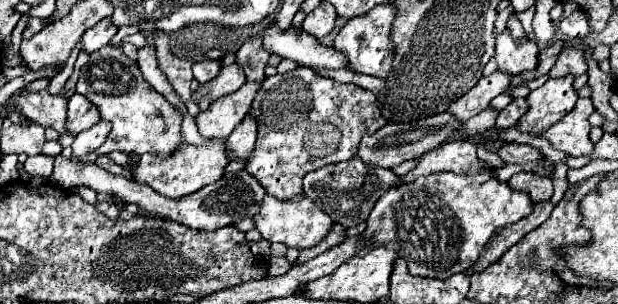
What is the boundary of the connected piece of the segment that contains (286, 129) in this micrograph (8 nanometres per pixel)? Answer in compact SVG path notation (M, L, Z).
M295 68L265 78L249 114L257 120L259 132L245 170L281 200L303 194L301 180L305 172L335 164L337 160L351 160L357 154L361 138L387 124L373 92L355 84L339 84L309 68Z

